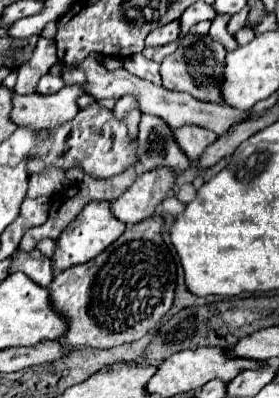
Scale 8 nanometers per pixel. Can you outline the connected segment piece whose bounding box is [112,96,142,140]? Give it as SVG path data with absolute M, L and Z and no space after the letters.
M124 96L124 98L116 100L116 106L114 106L112 114L116 114L116 118L120 118L120 120L126 122L130 138L134 140L136 134L138 134L138 122L140 122L140 116L142 116L136 100L132 96Z

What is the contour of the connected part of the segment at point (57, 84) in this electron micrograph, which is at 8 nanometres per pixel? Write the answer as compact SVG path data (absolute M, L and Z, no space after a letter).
M46 74L46 76L38 82L36 92L40 92L40 94L54 94L54 92L58 92L60 88L64 88L64 80L62 80L60 76Z

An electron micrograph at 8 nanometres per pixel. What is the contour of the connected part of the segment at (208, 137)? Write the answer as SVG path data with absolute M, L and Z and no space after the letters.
M184 126L180 130L174 130L174 136L192 162L196 162L200 154L204 154L204 150L218 138L212 134L212 130L204 130L200 126Z

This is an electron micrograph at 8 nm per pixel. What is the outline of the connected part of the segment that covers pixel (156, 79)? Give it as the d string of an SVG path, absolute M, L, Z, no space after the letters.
M134 54L134 56L128 56L124 60L124 68L132 74L136 74L138 78L148 78L150 82L154 84L162 84L162 78L160 78L160 64L156 62L150 62L146 60L142 54Z

